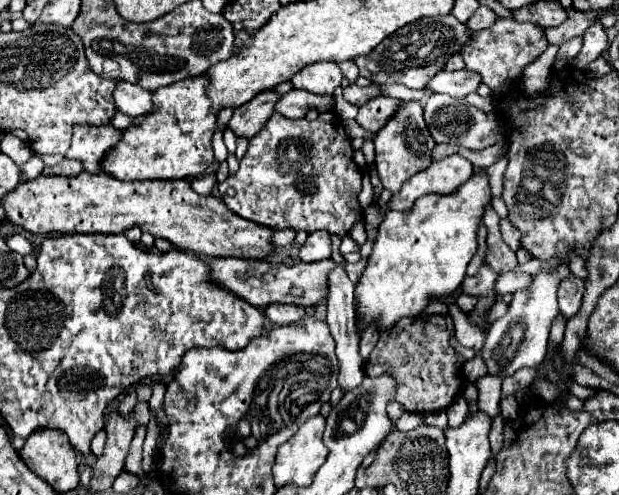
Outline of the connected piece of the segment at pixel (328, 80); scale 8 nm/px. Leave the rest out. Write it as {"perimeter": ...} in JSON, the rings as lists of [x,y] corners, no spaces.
{"perimeter":[[[312,63],[301,69],[292,78],[294,89],[306,89],[312,91],[310,87],[306,87],[308,83],[314,83],[314,95],[334,95],[334,89],[340,85],[342,81],[342,71],[338,69],[336,63]]]}

